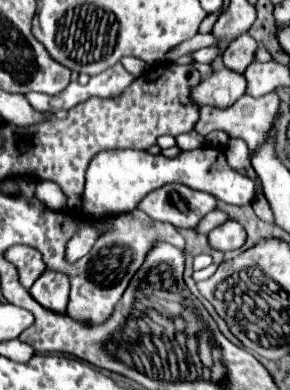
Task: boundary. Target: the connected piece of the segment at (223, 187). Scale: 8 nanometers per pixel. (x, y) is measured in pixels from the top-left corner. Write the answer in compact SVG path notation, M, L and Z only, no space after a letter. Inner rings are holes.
M195 148L181 152L175 158L165 158L165 156L153 156L149 152L141 150L105 150L93 156L89 168L87 168L87 184L85 184L85 212L93 218L101 218L109 212L127 212L133 210L139 200L149 190L159 188L161 184L167 182L179 182L185 184L193 190L201 190L207 194L213 194L221 202L227 204L247 204L253 200L253 180L239 174L227 164L227 156L221 148Z

